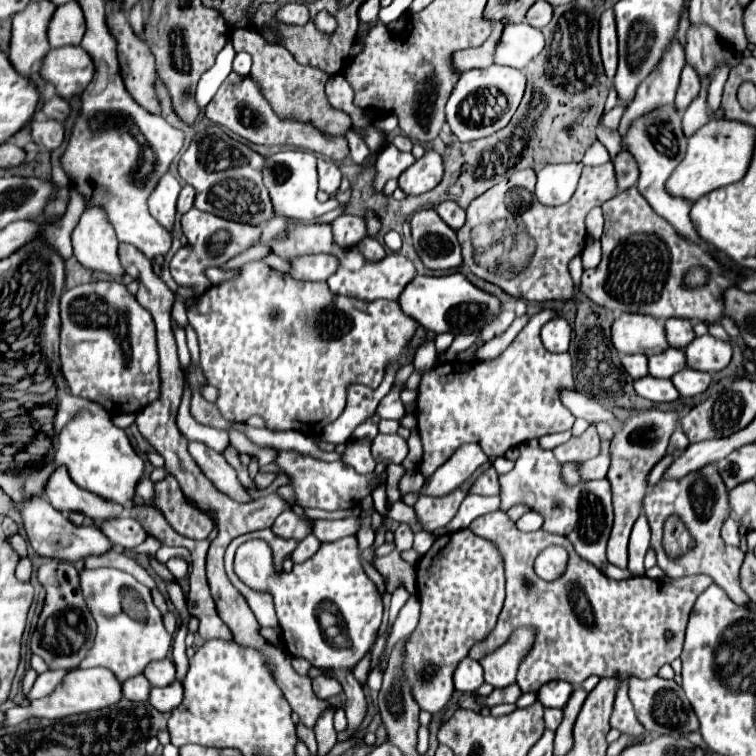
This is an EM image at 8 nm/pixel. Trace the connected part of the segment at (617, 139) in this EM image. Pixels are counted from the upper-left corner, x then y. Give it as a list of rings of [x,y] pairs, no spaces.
[[[601,120],[597,125],[596,135],[600,142],[606,147],[611,159],[623,150],[621,146],[621,136],[618,130],[607,130],[607,128],[603,128]]]

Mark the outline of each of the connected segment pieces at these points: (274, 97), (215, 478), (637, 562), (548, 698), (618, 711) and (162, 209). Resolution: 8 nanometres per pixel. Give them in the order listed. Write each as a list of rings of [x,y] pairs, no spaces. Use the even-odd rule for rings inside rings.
[[[243,26],[231,32],[231,42],[235,46],[235,52],[249,52],[253,56],[253,68],[251,68],[251,78],[255,78],[261,86],[261,92],[265,94],[265,98],[271,102],[273,110],[277,110],[279,116],[293,116],[299,118],[303,122],[315,122],[317,126],[321,126],[323,130],[327,130],[329,134],[345,134],[351,128],[351,118],[349,114],[335,110],[329,106],[327,98],[325,98],[325,82],[327,82],[327,74],[311,68],[311,66],[301,66],[299,62],[293,60],[291,52],[283,46],[269,46],[263,42],[263,38],[251,28],[251,26]]]
[[[189,442],[187,446],[191,458],[197,462],[197,466],[203,470],[203,474],[227,496],[231,496],[237,502],[251,502],[249,494],[243,490],[241,482],[237,480],[235,470],[225,462],[225,458],[219,452],[213,452],[201,442]]]
[[[641,514],[631,530],[631,538],[629,538],[629,570],[635,574],[645,574],[645,566],[643,566],[643,558],[645,552],[649,548],[649,526],[647,526],[647,518]]]
[[[553,680],[553,682],[547,682],[545,686],[539,688],[537,700],[547,708],[563,708],[569,702],[573,690],[575,690],[575,686],[571,682]]]
[[[621,684],[617,690],[615,710],[611,716],[611,728],[617,728],[621,734],[627,734],[631,738],[639,738],[641,734],[645,734],[645,728],[637,722],[633,706],[627,698],[627,684]]]
[[[165,174],[149,198],[151,216],[169,232],[173,232],[173,224],[175,224],[175,204],[179,190],[181,190],[179,180],[171,174]]]

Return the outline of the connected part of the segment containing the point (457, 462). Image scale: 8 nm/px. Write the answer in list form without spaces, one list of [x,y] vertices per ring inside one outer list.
[[[475,444],[461,446],[445,462],[443,468],[439,468],[431,478],[425,480],[425,486],[421,492],[433,498],[447,496],[453,490],[457,490],[463,482],[467,482],[473,476],[473,472],[481,468],[485,462],[489,462],[489,458],[483,454],[483,450],[479,450],[479,446]]]

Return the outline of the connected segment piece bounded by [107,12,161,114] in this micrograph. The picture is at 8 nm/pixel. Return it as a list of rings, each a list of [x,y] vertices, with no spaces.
[[[111,12],[107,16],[107,24],[111,28],[111,34],[117,38],[117,52],[119,52],[119,64],[121,64],[121,74],[123,74],[125,88],[129,90],[129,94],[133,96],[133,100],[139,106],[143,106],[147,112],[161,114],[161,104],[159,104],[159,98],[157,98],[157,92],[155,92],[155,78],[157,78],[155,58],[153,58],[149,46],[141,38],[137,38],[133,34],[131,26],[127,24],[125,12]]]

